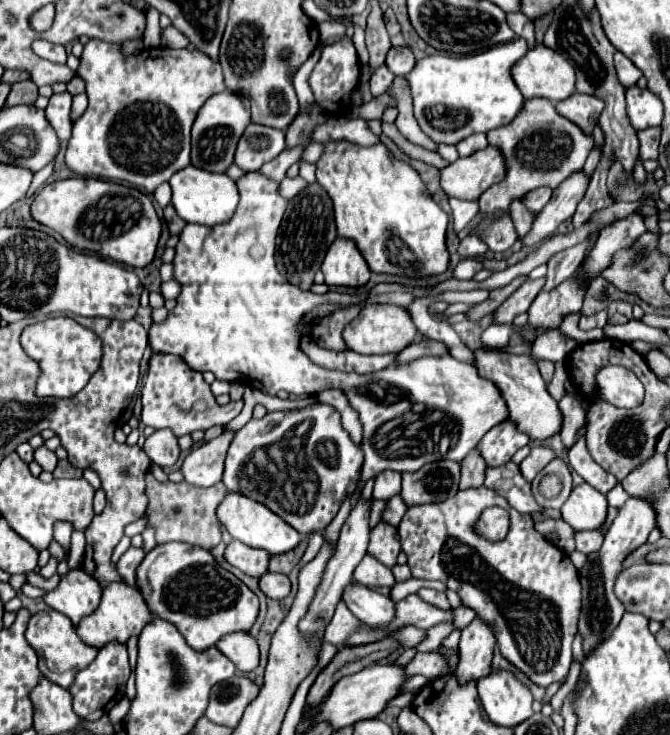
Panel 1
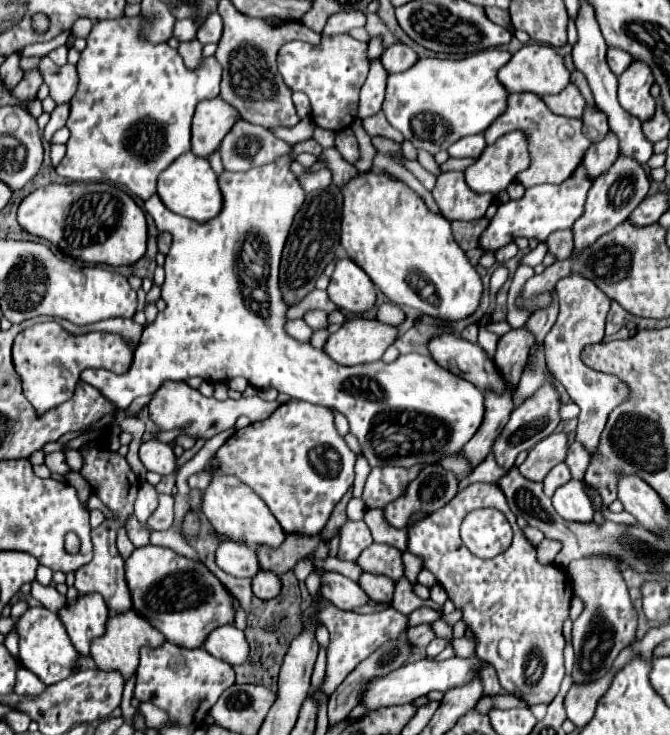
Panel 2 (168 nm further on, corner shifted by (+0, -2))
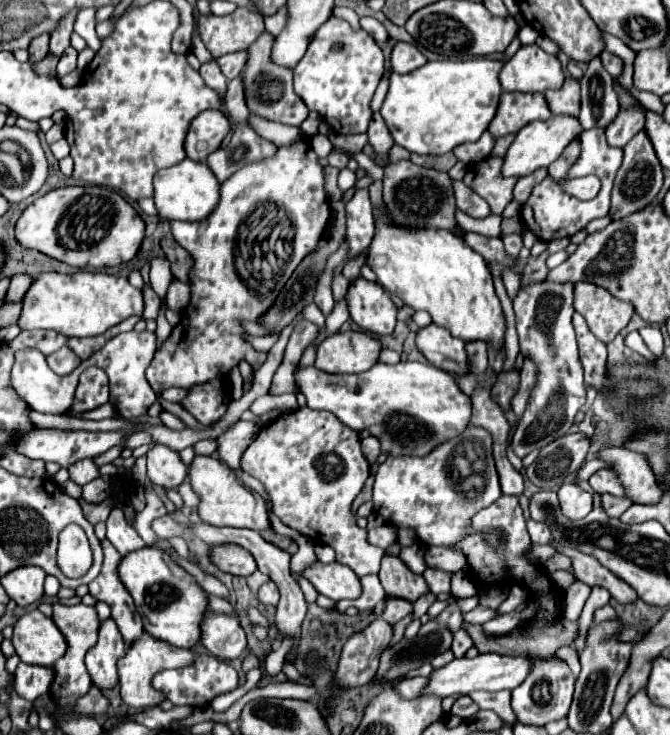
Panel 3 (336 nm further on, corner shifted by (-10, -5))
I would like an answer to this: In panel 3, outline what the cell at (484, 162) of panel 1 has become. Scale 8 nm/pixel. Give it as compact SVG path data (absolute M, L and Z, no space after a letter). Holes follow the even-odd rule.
M552 115L548 121L534 121L528 123L526 127L522 127L512 145L508 147L506 155L504 155L504 165L502 165L502 177L526 177L530 173L534 173L536 169L546 169L550 163L554 163L560 153L564 151L564 147L576 139L582 133L582 125L578 123L576 117L568 117L568 115Z

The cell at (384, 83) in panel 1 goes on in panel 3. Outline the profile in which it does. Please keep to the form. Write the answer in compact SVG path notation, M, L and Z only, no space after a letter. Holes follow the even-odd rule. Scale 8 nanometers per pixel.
M378 111L372 115L370 127L368 127L368 143L374 147L374 151L380 159L380 165L384 167L388 163L388 149L394 145L394 139L390 137L390 131Z

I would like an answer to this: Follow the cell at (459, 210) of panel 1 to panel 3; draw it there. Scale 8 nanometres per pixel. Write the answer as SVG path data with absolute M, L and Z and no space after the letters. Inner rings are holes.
M488 157L488 161L476 163L472 167L474 179L470 187L482 199L488 201L494 215L502 215L504 207L512 201L512 187L516 183L516 179L502 179L500 167L502 167L500 157Z

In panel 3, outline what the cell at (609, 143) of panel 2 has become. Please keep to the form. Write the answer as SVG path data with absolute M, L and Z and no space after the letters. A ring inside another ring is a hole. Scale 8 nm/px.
M620 111L614 123L606 127L608 145L624 149L640 129L642 129L642 115L638 115L638 111Z

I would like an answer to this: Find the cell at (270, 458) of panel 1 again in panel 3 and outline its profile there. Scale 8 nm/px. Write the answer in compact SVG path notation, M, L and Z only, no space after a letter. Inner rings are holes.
M302 407L298 411L282 413L276 421L260 429L260 433L254 437L250 447L244 451L240 459L240 467L264 485L272 501L272 513L284 525L308 535L314 543L330 545L336 551L336 561L348 565L358 577L368 573L378 573L384 551L368 541L368 529L358 527L356 517L350 513L352 501L356 499L364 481L370 475L370 465L360 451L360 437L354 429L340 423L328 411L312 411L308 407Z

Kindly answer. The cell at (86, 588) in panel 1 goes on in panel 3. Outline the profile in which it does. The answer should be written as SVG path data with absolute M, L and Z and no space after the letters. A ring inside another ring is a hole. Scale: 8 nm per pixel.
M112 617L104 619L98 631L98 643L86 653L86 667L92 683L100 689L110 689L118 683L116 661L126 653L126 643Z

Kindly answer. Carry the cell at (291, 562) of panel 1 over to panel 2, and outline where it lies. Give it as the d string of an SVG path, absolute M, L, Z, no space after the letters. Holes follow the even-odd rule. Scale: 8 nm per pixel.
M290 534L286 536L286 544L268 548L268 546L252 546L252 550L258 556L258 564L262 570L270 570L278 576L292 570L298 560L314 554L316 546L320 544L322 536L300 536Z

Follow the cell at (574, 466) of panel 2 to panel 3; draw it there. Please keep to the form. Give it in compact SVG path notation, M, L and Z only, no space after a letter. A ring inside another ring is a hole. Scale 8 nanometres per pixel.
M600 469L588 479L590 487L598 493L614 493L622 495L622 487L618 487L618 479L614 479L614 473L610 469Z

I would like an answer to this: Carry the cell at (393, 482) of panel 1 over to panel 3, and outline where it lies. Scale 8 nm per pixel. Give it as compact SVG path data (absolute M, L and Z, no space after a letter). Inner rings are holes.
M470 427L458 439L444 443L426 457L386 459L374 481L374 511L398 527L412 527L424 545L454 545L466 535L470 515L502 495L492 459L492 437L486 429Z

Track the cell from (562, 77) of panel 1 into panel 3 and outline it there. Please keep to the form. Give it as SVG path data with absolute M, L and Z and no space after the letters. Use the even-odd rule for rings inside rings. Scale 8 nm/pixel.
M538 45L520 47L500 73L502 89L510 93L544 93L548 89L560 89L564 81L566 75L558 57L544 53Z

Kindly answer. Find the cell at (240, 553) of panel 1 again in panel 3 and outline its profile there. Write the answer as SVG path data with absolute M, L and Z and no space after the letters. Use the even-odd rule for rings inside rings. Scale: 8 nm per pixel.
M222 545L222 547L212 547L212 561L218 569L230 575L242 575L248 577L256 571L256 561L254 557L238 547L238 545Z

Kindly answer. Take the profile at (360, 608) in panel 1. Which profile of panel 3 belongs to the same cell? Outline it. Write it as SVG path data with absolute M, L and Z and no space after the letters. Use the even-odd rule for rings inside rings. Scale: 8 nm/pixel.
M336 561L328 563L328 565L314 563L302 575L316 587L318 593L322 593L334 601L342 601L342 599L354 601L362 595L358 575L354 575L354 571L350 571L350 567L342 567Z

